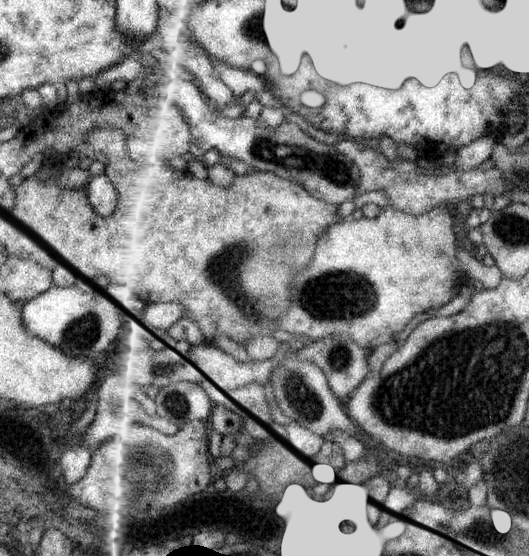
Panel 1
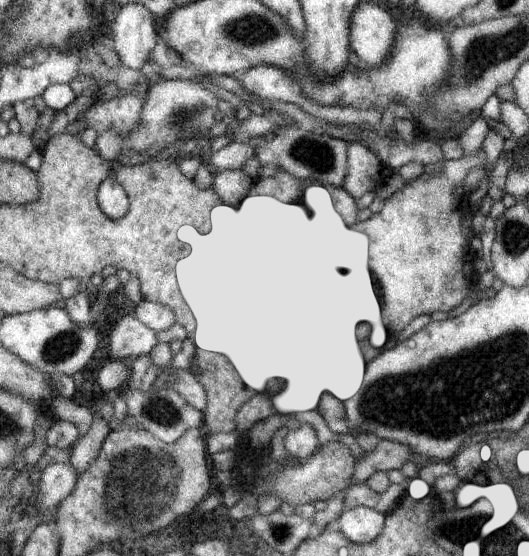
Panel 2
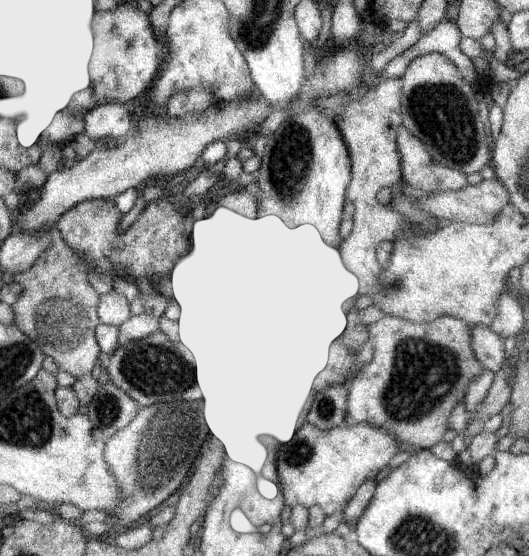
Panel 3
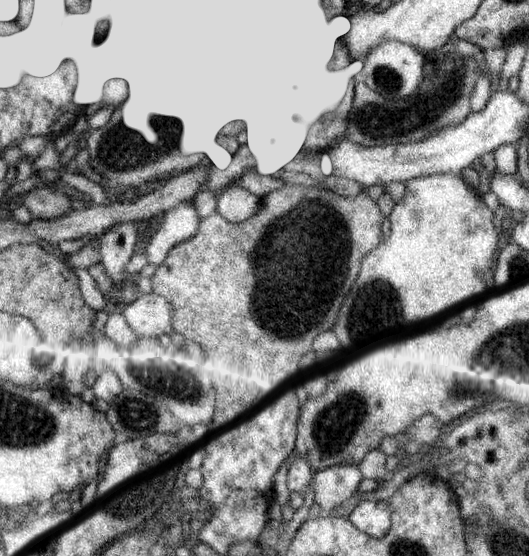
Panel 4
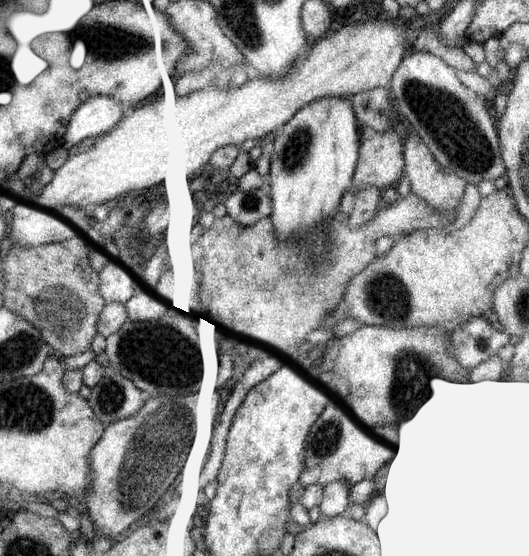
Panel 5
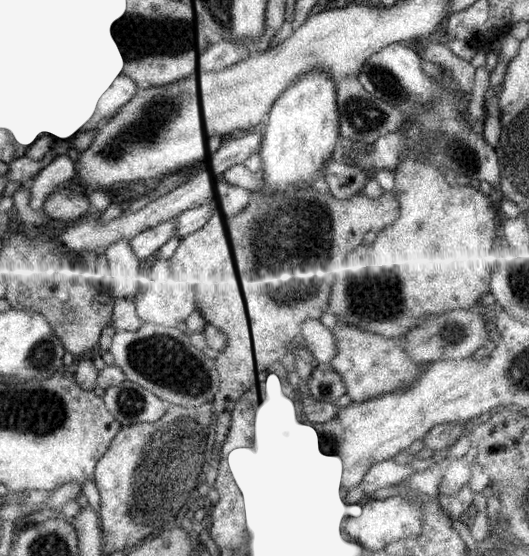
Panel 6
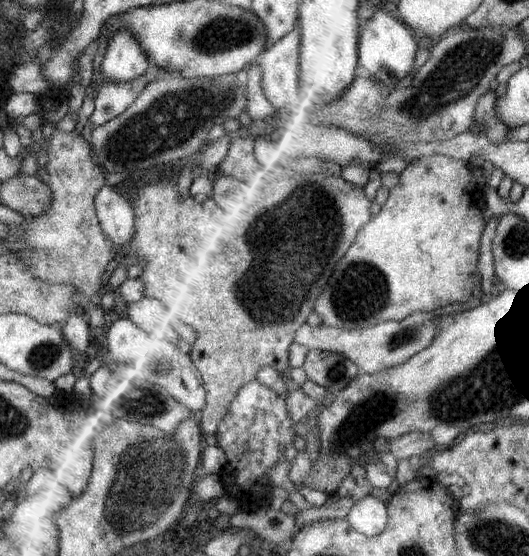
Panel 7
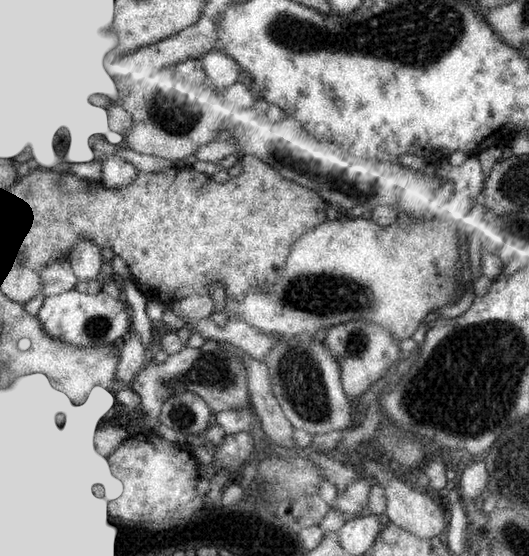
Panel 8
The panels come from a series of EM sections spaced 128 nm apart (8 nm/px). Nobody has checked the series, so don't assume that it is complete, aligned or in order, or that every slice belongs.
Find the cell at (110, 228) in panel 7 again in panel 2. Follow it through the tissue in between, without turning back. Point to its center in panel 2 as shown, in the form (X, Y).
(114, 202)

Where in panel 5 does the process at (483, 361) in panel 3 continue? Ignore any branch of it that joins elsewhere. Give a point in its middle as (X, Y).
(478, 341)

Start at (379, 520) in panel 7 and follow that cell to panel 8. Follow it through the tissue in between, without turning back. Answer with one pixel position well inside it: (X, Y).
(355, 537)

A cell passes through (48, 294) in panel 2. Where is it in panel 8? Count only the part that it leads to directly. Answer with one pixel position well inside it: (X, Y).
(22, 285)

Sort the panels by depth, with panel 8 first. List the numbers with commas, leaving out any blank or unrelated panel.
8, 1, 2, 7, 4, 6, 5, 3

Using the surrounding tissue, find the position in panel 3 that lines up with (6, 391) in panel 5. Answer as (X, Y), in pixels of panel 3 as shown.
(7, 399)

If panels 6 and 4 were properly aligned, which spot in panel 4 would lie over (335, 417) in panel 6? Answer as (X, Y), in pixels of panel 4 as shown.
(332, 394)

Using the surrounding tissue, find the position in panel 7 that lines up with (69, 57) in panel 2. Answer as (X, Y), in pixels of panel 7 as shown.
(67, 61)

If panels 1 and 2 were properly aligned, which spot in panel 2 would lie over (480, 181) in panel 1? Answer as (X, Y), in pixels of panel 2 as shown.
(482, 182)

